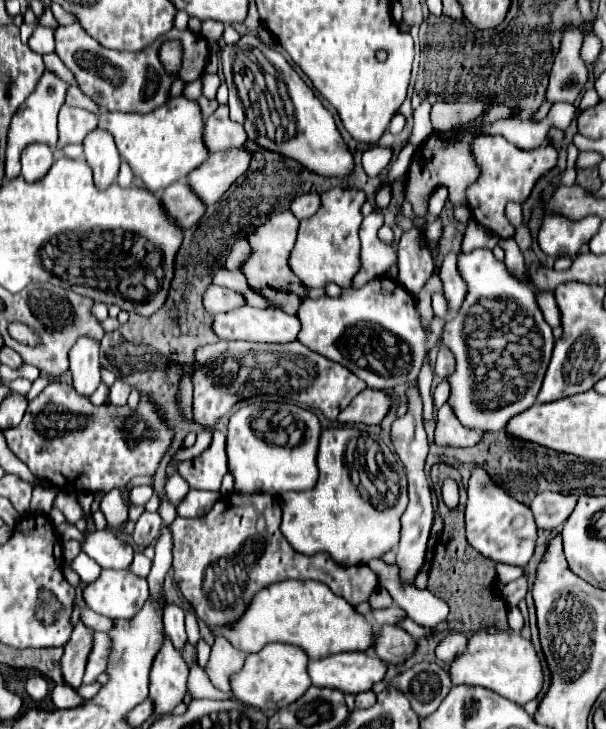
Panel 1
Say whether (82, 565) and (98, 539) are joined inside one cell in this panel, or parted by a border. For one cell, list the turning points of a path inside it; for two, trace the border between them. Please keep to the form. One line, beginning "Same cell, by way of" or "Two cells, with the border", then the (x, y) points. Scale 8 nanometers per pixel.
Two cells, with the border (79, 551), (87, 553), (87, 556), (90, 556), (93, 560), (95, 560), (95, 562), (99, 564), (99, 566), (101, 566), (102, 569)

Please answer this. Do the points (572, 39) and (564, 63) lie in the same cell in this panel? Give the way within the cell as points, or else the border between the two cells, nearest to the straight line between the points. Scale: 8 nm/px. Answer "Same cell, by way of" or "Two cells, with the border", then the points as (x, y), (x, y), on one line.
Same cell, by way of (568, 51)

